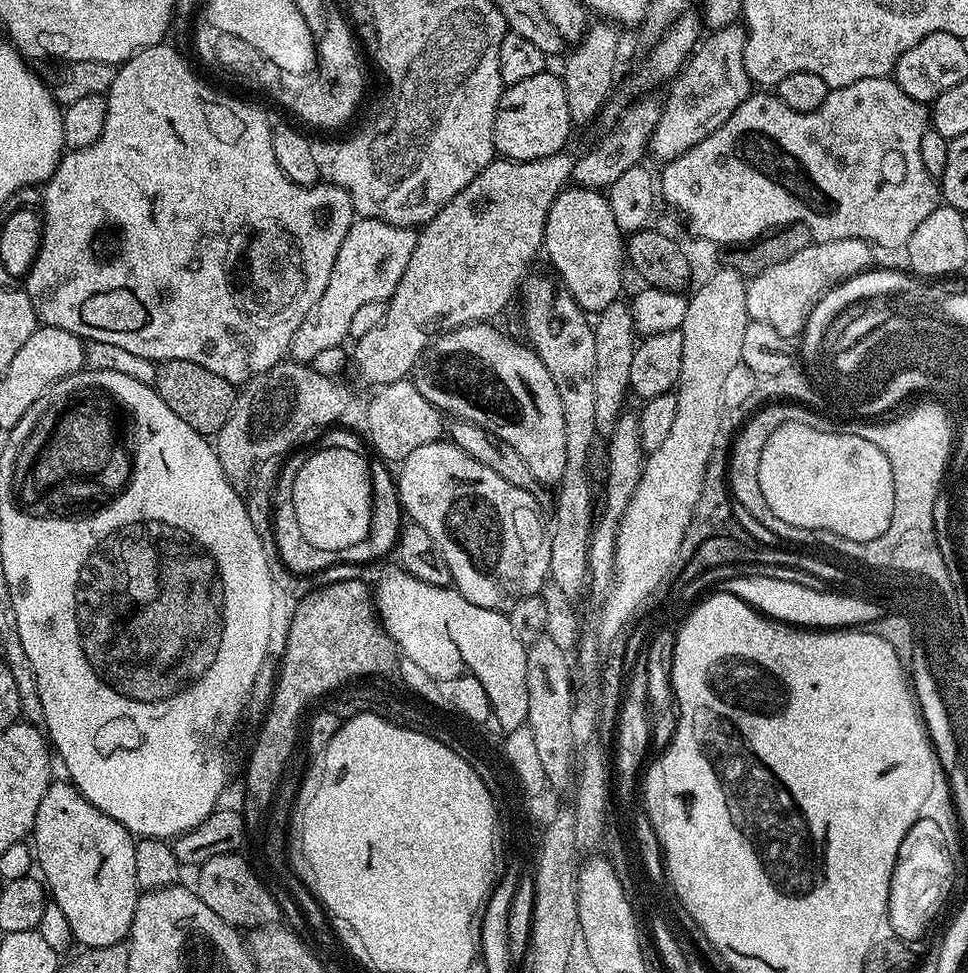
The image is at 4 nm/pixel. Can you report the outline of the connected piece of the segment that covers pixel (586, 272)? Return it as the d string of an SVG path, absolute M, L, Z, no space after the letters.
M579 186L561 190L548 211L542 252L556 267L559 283L585 313L599 314L621 299L624 268L626 272L626 240L614 222L608 197L603 191Z

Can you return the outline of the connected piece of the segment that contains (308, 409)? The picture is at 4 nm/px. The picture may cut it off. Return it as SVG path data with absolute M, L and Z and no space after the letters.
M281 362L239 389L226 426L214 437L216 457L224 477L240 496L269 490L280 459L315 428L327 429L348 408L352 396L343 379L323 376L304 362Z

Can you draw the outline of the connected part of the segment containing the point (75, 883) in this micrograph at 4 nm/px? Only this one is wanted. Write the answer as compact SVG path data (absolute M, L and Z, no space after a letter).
M53 782L49 784L42 803L38 806L38 814L34 818L31 847L34 849L34 860L38 865L39 875L50 893L51 903L66 914L66 922L70 922L72 939L84 948L101 948L123 944L129 939L134 922L134 910L138 899L136 875L134 874L134 850L136 840L114 818L98 810L70 782Z

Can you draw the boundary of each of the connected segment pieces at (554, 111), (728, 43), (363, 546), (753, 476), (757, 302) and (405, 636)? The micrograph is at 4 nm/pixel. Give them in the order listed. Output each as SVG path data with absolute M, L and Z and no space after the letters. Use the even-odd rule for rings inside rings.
M552 70L534 74L523 82L505 87L494 114L492 147L506 160L537 160L565 151L568 135L574 131L570 106L566 104L563 79Z
M739 23L715 29L709 35L712 37L709 40L707 37L689 56L688 63L684 65L680 75L671 81L672 89L668 92L668 98L663 99L658 126L654 130L650 145L651 155L656 155L660 162L678 158L686 154L686 150L698 146L702 138L714 134L714 130L718 130L718 126L722 126L726 118L730 118L730 114L734 114L734 110L738 110L738 106L742 106L742 102L746 102L746 98L753 95L754 85L746 74L744 61L744 33Z
M376 458L370 464L370 496L374 503L370 508L370 519L368 522L368 535L360 537L356 544L345 544L341 552L331 552L330 550L318 550L298 530L298 518L296 510L280 510L272 512L272 529L274 538L278 546L279 560L283 562L292 572L299 576L310 576L314 572L323 572L325 568L330 568L334 564L354 564L363 566L371 560L380 560L384 555L391 553L396 546L396 540L400 536L402 521L406 513L400 503L400 489L398 487L397 477L394 475L385 461ZM401 519L401 520L400 520Z
M769 402L763 407L757 408L739 427L726 456L726 479L731 499L737 500L745 508L745 513L749 517L752 517L756 512L770 510L766 498L762 498L762 486L758 486L758 462L762 454L762 446L766 446L770 434L774 434L776 428L780 428L783 424L811 421L813 419L812 414L814 412L811 407L801 406L796 402Z
M842 238L841 240L822 240L808 244L794 258L786 258L786 262L778 262L778 266L770 266L762 270L762 274L751 277L747 281L746 310L749 320L766 322L787 338L799 337L806 326L808 311L817 304L834 286L838 286L846 278L866 272L873 267L873 245L864 240Z
M403 570L388 572L374 588L376 614L389 638L395 642L397 649L408 648L428 672L436 672L436 676L452 676L452 672L476 672L484 684L488 684L488 692L492 692L491 719L504 727L505 733L525 727L528 718L528 690L526 688L526 658L528 649L518 640L510 626L507 615L494 610L486 610L482 606L474 606L455 587L434 586L430 582L422 582L422 578L414 578Z

